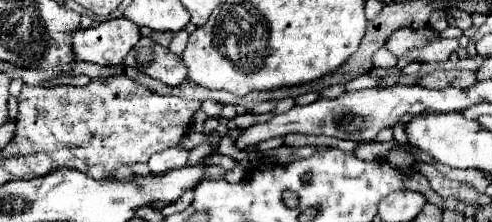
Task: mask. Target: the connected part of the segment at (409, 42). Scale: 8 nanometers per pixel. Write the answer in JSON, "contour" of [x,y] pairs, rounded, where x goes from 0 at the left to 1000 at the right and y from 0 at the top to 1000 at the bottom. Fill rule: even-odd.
{"contour":[[[872,104],[864,122],[839,131],[839,122],[819,122],[795,149],[795,167],[787,176],[783,212],[791,221],[791,239],[799,239],[807,266],[819,257],[827,230],[839,221],[860,221],[876,194],[884,194],[892,167],[892,140],[884,140]]]}

